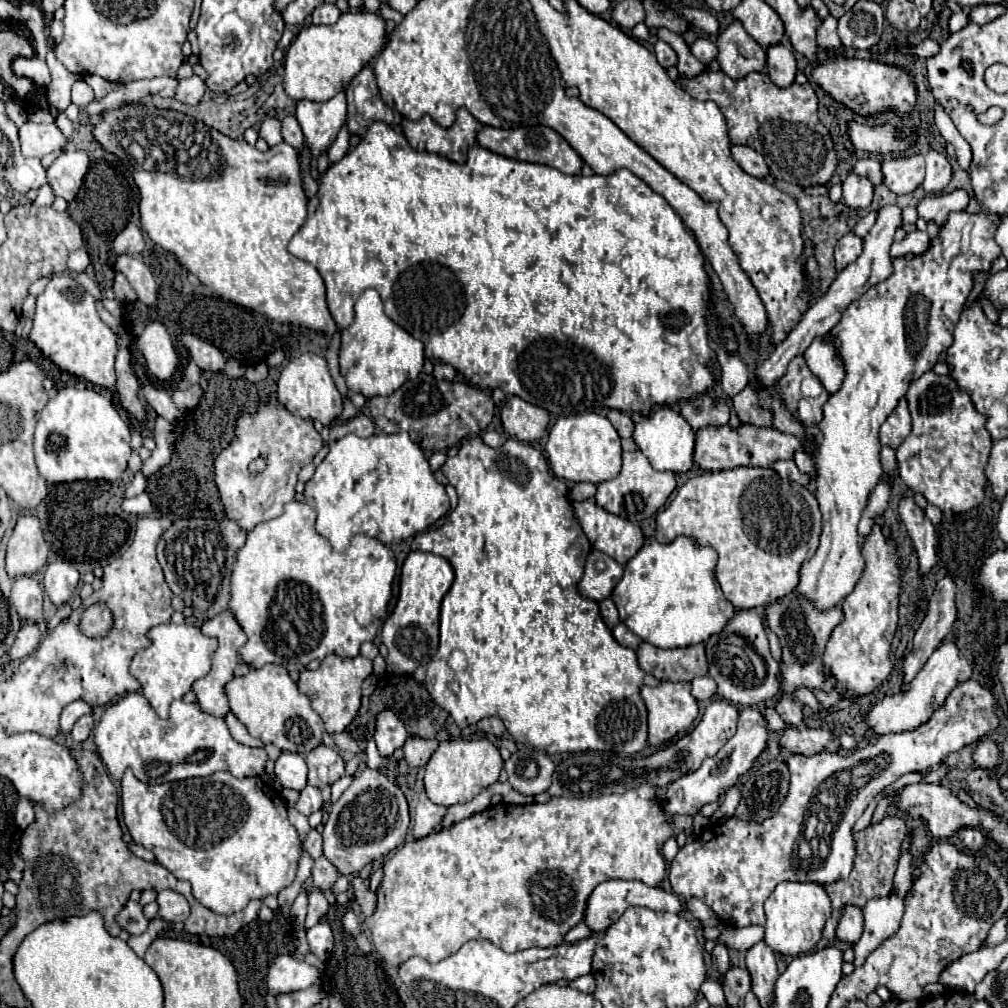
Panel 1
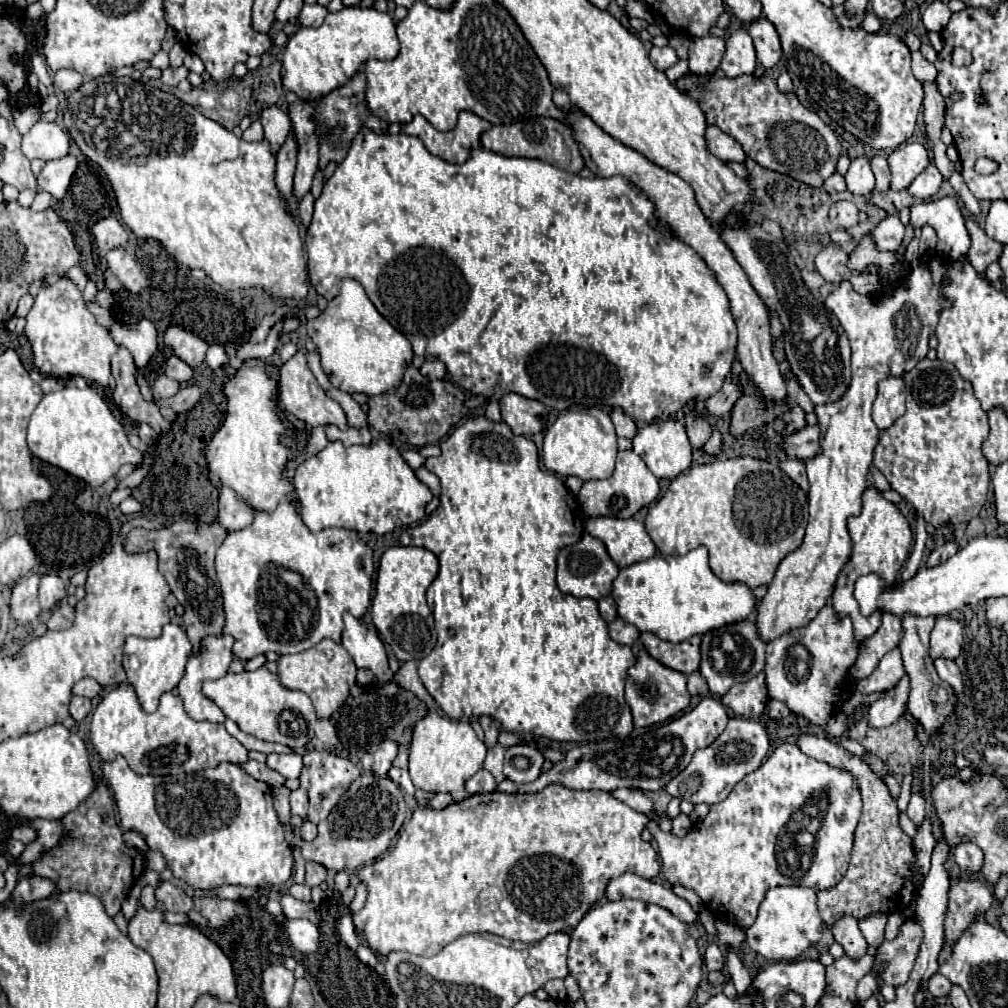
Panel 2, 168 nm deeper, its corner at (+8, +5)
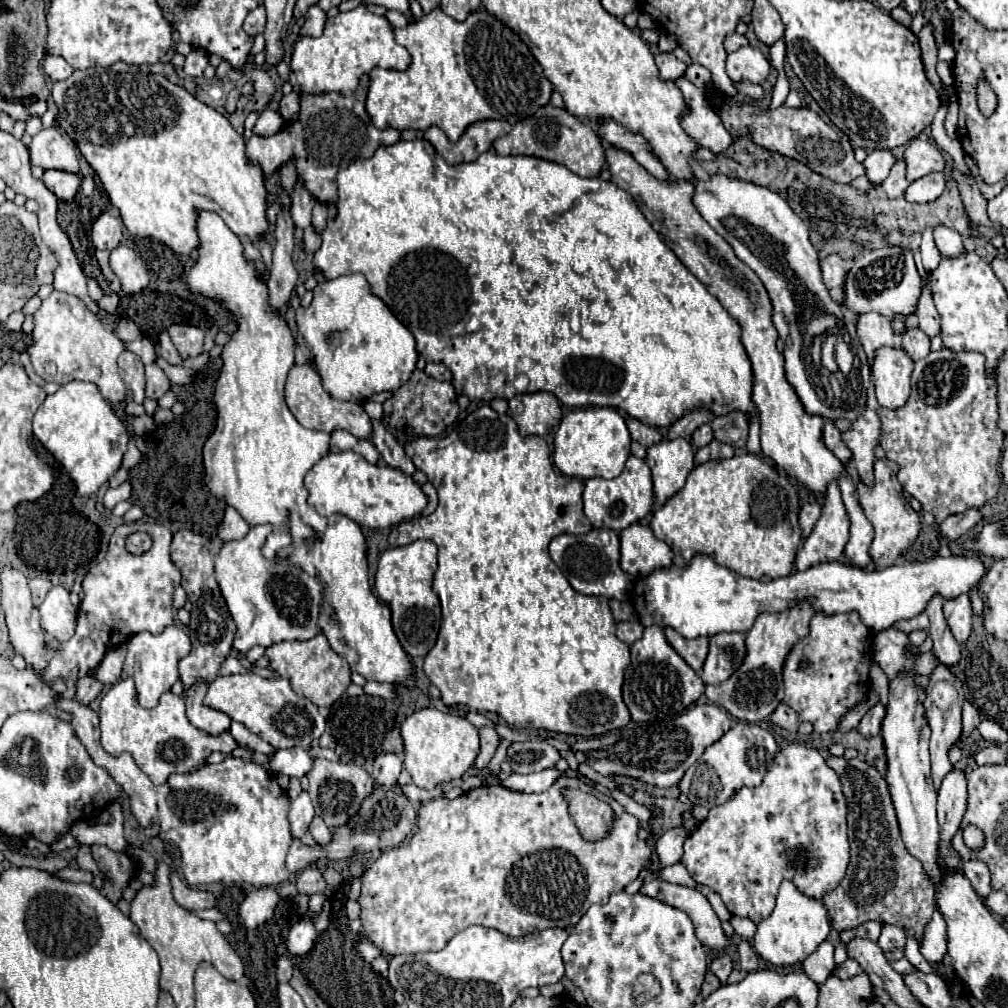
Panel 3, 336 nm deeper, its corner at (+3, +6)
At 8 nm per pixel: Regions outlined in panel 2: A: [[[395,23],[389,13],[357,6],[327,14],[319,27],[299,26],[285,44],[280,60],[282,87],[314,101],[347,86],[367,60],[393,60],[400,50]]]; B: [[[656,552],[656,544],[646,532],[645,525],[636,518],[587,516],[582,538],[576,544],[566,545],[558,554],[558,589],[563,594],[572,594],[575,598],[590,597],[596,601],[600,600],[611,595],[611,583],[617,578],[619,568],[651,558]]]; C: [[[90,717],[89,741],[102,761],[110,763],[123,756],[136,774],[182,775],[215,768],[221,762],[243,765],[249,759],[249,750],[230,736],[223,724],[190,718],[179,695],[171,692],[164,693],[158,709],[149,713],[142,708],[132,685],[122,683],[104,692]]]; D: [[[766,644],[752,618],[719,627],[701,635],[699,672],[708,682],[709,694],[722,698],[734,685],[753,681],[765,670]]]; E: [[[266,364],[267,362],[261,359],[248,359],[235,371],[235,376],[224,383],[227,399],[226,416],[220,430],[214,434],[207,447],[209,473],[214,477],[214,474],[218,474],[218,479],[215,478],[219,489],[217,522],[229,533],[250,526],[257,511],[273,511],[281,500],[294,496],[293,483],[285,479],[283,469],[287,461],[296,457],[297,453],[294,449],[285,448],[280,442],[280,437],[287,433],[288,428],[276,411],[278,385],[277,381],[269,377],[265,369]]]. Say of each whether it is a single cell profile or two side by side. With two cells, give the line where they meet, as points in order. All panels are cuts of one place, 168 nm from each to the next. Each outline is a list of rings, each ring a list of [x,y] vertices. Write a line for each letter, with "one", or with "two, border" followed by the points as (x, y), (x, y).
A: one
B: two, border (585, 533), (599, 539), (603, 543), (609, 557), (619, 567)
C: one
D: one
E: two, border (218, 483), (229, 485), (256, 511)

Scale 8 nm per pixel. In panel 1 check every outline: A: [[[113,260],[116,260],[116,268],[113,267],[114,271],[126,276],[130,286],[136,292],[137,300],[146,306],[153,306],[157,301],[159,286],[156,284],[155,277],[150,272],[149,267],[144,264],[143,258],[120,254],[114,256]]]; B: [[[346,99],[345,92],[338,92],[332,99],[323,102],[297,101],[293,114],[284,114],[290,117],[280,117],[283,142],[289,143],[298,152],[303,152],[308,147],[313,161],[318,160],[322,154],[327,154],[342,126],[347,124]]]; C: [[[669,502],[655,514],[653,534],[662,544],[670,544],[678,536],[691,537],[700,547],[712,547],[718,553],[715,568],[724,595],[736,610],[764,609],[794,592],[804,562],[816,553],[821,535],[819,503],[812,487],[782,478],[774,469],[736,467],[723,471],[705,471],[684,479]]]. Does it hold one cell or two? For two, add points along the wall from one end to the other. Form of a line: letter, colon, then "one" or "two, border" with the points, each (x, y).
A: one
B: two, border (293, 113), (301, 129), (304, 143), (307, 146)
C: one

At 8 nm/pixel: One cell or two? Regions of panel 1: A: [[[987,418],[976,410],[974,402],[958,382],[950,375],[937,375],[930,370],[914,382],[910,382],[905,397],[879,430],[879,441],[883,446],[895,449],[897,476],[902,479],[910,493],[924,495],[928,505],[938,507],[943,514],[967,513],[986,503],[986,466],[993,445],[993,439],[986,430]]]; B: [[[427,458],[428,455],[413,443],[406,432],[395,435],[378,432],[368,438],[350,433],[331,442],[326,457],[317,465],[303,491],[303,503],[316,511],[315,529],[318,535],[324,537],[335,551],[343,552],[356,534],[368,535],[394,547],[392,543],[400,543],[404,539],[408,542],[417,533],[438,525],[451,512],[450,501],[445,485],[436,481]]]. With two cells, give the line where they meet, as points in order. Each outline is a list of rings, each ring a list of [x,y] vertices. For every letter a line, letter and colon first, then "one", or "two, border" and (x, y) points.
A: two, border (905, 395), (910, 414), (911, 428), (895, 450)
B: one

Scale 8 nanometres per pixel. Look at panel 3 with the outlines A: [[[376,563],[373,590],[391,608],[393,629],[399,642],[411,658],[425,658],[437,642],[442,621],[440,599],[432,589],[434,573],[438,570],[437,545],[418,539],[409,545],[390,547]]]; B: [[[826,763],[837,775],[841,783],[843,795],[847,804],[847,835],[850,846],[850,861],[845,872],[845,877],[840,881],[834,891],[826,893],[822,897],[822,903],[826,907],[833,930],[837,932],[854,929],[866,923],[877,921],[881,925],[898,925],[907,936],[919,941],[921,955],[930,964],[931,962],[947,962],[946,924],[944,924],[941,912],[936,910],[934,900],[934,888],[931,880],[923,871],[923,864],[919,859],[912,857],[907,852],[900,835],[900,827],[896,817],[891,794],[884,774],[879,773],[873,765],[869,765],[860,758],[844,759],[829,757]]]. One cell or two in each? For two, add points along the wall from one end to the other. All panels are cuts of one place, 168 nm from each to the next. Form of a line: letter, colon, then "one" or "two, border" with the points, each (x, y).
A: one
B: two, border (935, 909), (925, 925), (920, 944)

